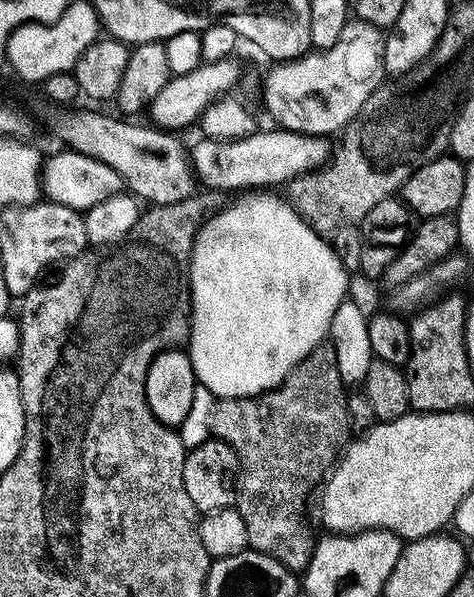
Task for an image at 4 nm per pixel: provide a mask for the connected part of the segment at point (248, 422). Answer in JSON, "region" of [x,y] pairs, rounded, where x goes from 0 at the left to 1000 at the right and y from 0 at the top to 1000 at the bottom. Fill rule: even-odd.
{"region":[[[696,576],[660,583],[643,603],[616,615],[610,630],[589,648],[593,657],[578,652],[565,653],[561,660],[540,660],[534,667],[473,667],[456,672],[456,680],[445,687],[445,720],[460,739],[492,750],[508,789],[508,826],[500,834],[500,851],[517,871],[523,916],[576,931],[614,955],[637,958],[656,941],[669,906],[667,896],[656,896],[656,881],[648,876],[648,832],[656,819],[665,812],[671,816],[692,789],[709,779],[719,755],[745,727],[732,688],[736,653],[724,645],[719,623],[711,623],[711,590]]]}

